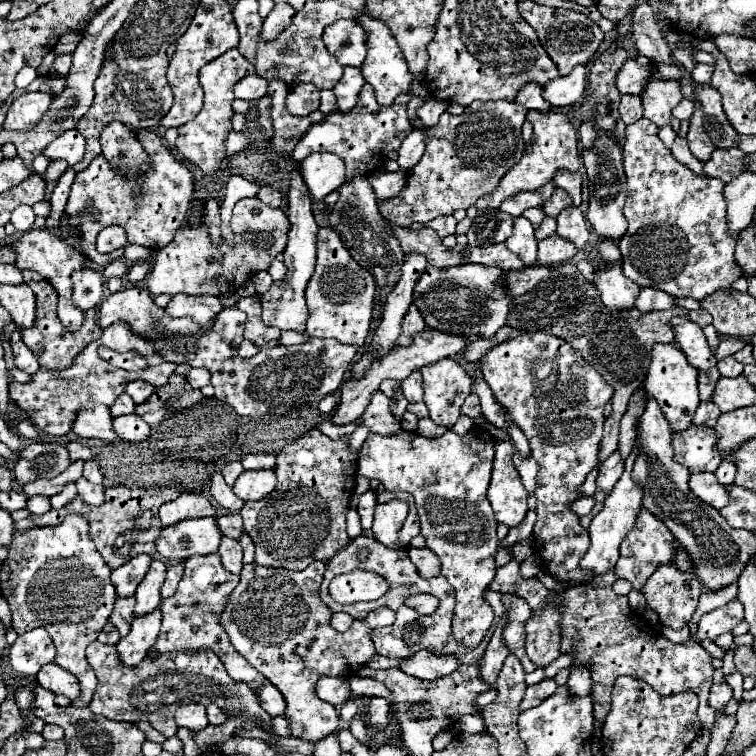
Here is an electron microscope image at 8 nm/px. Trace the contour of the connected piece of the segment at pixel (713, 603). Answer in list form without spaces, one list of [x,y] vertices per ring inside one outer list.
[[[736,579],[732,585],[724,587],[724,589],[718,589],[718,591],[706,591],[706,593],[700,595],[700,605],[698,605],[694,617],[690,619],[690,627],[688,627],[690,633],[692,633],[692,639],[694,639],[694,641],[698,641],[698,637],[696,637],[696,629],[698,629],[698,621],[700,621],[700,617],[702,617],[704,613],[714,611],[716,607],[722,607],[722,605],[726,605],[728,601],[736,599],[736,595],[738,595],[738,579]]]

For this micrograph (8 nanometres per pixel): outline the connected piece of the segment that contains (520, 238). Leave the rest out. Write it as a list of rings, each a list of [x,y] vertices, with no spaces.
[[[522,215],[514,219],[514,231],[512,235],[506,239],[506,245],[510,251],[514,251],[526,265],[534,265],[536,263],[536,247],[538,241],[534,237],[534,227],[528,219],[524,219]]]

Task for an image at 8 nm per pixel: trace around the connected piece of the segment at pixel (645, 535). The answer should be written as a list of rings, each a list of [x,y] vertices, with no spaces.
[[[642,509],[632,531],[624,537],[620,545],[620,559],[616,563],[616,575],[620,579],[630,581],[634,589],[640,590],[640,587],[646,583],[646,579],[656,571],[658,565],[672,563],[674,553],[676,553],[674,545],[676,545],[676,539],[674,535],[670,535],[670,529],[660,519],[656,519],[650,511]]]

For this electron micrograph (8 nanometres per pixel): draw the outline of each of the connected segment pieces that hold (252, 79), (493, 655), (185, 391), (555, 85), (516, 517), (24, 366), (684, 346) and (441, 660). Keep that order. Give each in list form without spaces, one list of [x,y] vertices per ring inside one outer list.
[[[246,75],[234,85],[234,95],[244,101],[258,101],[260,97],[266,95],[266,89],[268,89],[266,79],[258,75]]]
[[[504,619],[500,621],[500,625],[496,627],[492,639],[490,639],[490,645],[486,649],[486,655],[484,655],[484,663],[480,665],[480,679],[482,681],[488,681],[490,687],[494,687],[496,679],[498,679],[498,673],[504,665],[504,659],[508,657],[508,647],[504,645],[504,639],[502,639],[502,629],[504,629]]]
[[[170,375],[166,387],[158,387],[146,403],[136,405],[136,413],[140,417],[146,417],[146,423],[150,427],[156,427],[158,423],[162,423],[162,419],[168,417],[168,413],[196,405],[198,395],[200,389],[190,387],[182,375]]]
[[[586,65],[574,67],[574,71],[570,75],[558,77],[558,79],[552,79],[550,83],[546,83],[546,87],[542,87],[542,97],[552,107],[566,107],[566,105],[578,103],[584,97],[586,73],[588,73]]]
[[[496,443],[492,481],[488,487],[488,501],[492,505],[496,521],[508,527],[520,525],[528,511],[528,491],[520,481],[520,475],[512,463],[512,455],[512,443]]]
[[[14,331],[12,333],[12,339],[10,339],[10,345],[12,345],[12,353],[14,353],[14,363],[18,369],[26,371],[26,373],[36,373],[40,369],[34,353],[22,343],[22,337],[20,337],[20,331]]]
[[[688,317],[674,319],[674,343],[684,351],[688,363],[698,371],[708,371],[716,367],[718,361],[714,359],[714,353],[710,351],[702,329]]]
[[[418,651],[410,659],[404,659],[402,665],[398,665],[400,671],[406,675],[424,679],[424,681],[434,681],[440,677],[450,675],[458,667],[458,659],[454,655],[434,655],[432,651]]]

